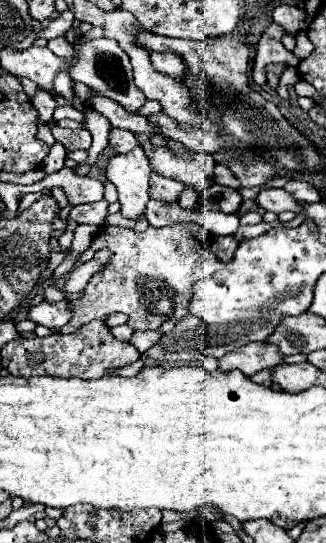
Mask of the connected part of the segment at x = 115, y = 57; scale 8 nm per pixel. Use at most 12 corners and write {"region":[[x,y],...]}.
{"region":[[78,28],[64,38],[76,58],[74,82],[102,92],[126,112],[146,102],[126,52]]}

